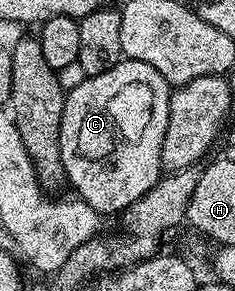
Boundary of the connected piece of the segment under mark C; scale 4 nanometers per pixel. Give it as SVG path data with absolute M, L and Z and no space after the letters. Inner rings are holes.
M123 58L112 69L108 69L99 75L91 75L85 78L82 84L66 91L66 104L60 121L60 157L66 170L69 186L72 185L78 190L75 191L77 198L83 199L88 205L92 205L92 209L96 209L99 215L109 217L113 211L118 211L117 213L125 212L144 193L148 193L148 189L157 185L158 180L162 178L164 174L162 145L164 143L164 133L168 127L168 105L170 104L171 90L172 87L166 82L165 77L158 73L152 65L145 64L144 61Z

